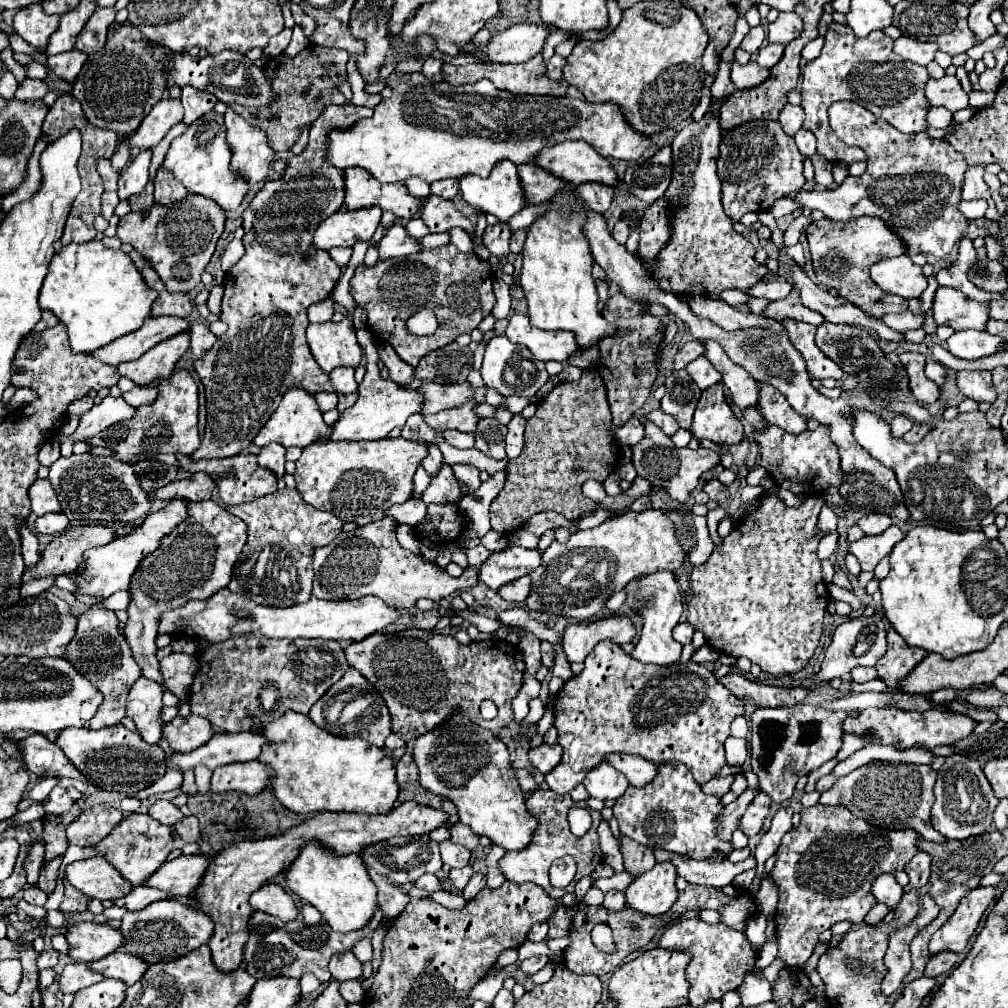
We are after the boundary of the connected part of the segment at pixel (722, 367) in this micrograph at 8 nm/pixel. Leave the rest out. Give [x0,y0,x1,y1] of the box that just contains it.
[704,340,758,408]

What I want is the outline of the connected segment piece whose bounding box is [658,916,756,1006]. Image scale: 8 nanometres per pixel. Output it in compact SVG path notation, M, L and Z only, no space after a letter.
M698 916L684 918L664 930L658 942L664 950L688 952L692 960L686 968L686 980L690 984L688 1000L692 1006L704 1006L710 1000L720 1000L728 990L734 990L742 984L748 970L754 968L756 952L750 948L744 932L738 932L726 924L708 924Z

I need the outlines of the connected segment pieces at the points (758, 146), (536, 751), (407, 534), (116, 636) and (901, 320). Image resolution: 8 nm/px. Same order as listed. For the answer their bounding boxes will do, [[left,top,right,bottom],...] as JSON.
[[716,120,802,220],[528,742,562,774],[396,524,420,554],[64,606,142,730],[880,310,924,332]]

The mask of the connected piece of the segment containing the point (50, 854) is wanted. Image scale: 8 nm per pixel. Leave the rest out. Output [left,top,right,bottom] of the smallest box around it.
[44,816,66,860]

